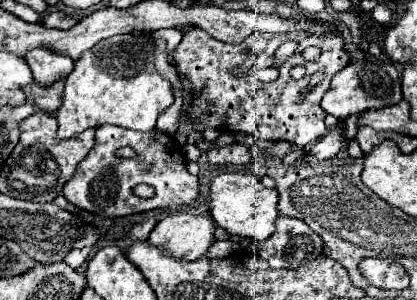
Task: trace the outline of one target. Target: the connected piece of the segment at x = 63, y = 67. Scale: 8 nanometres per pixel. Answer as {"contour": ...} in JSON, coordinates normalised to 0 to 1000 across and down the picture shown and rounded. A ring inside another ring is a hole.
{"contour":[[[115,160],[72,167],[62,180],[62,207],[77,227],[82,267],[96,273],[101,287],[125,280],[149,247],[168,247],[168,233],[177,227],[173,193],[163,193],[158,180],[134,180],[129,167],[115,167]]]}

